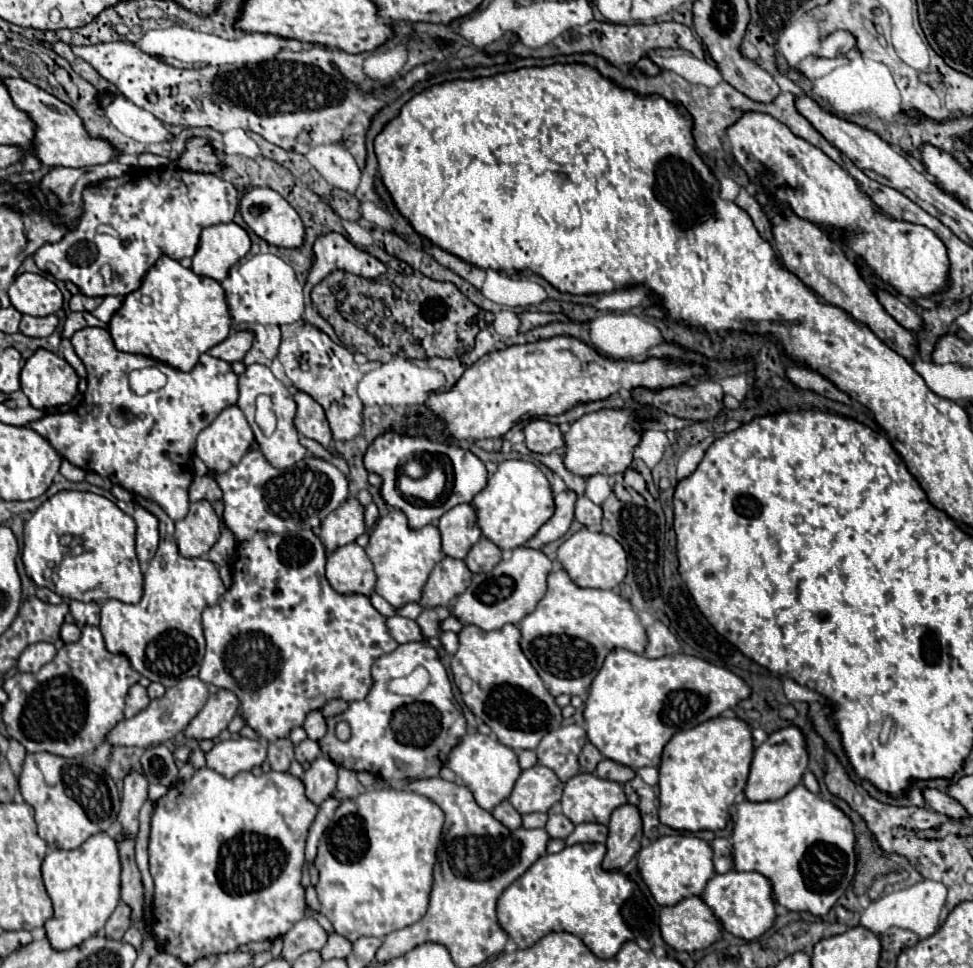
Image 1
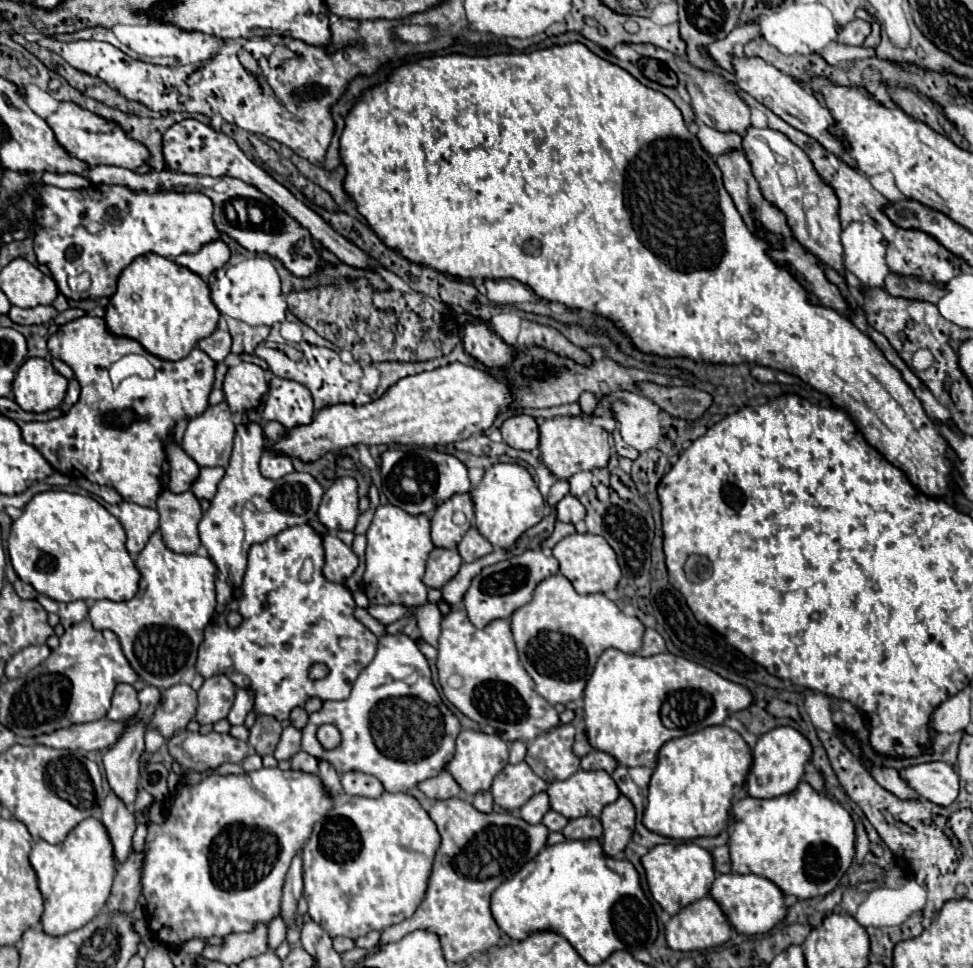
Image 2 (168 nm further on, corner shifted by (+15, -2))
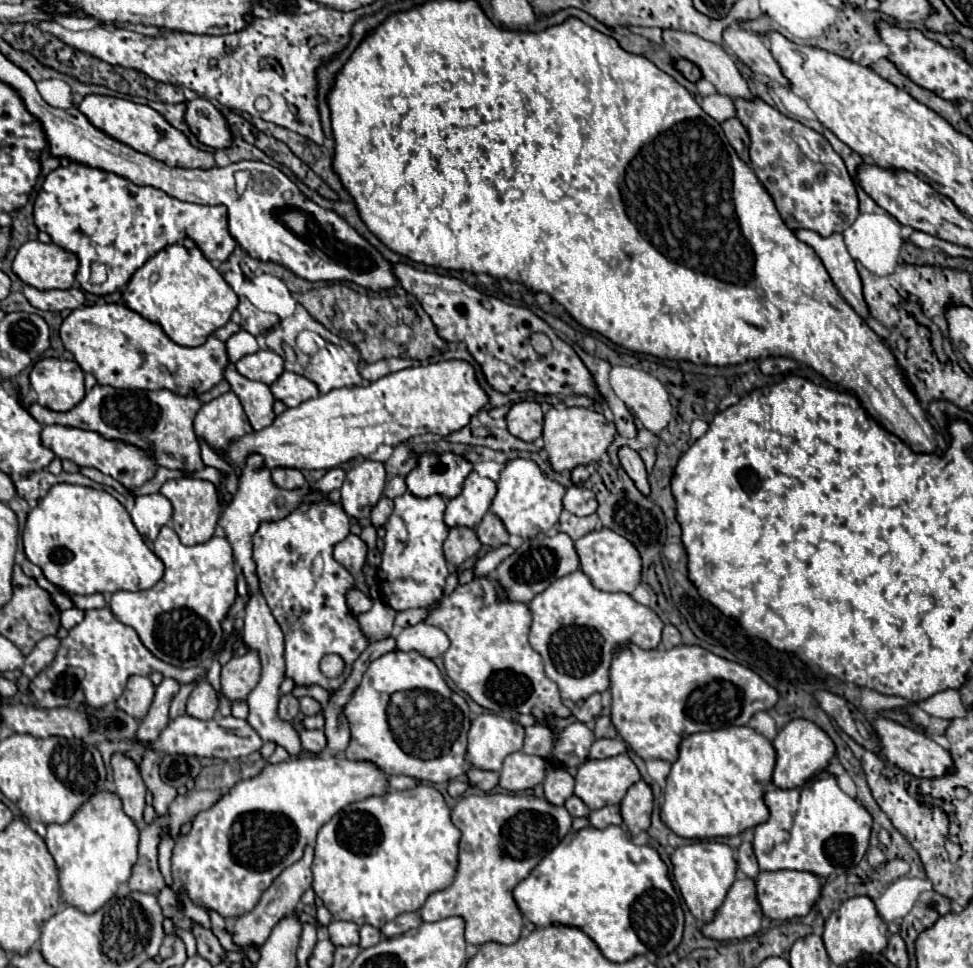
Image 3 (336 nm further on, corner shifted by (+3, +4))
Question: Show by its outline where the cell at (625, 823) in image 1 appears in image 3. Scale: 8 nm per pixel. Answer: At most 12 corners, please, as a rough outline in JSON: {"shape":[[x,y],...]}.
{"shape":[[644,780],[620,802],[630,834],[650,826],[654,796]]}

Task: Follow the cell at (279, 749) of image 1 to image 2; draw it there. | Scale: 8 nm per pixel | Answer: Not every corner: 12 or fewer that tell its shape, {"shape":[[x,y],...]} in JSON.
{"shape":[[260,716],[250,728],[248,744],[258,756],[274,754],[282,724]]}

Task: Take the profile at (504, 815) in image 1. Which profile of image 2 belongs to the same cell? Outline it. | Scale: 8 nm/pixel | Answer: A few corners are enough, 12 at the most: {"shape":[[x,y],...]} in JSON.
{"shape":[[490,792],[474,796],[472,806],[490,814],[494,810],[494,800]]}

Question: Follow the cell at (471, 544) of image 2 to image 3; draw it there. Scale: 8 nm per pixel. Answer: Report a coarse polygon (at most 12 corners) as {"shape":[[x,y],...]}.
{"shape":[[488,512],[476,528],[482,544],[508,544],[508,530]]}

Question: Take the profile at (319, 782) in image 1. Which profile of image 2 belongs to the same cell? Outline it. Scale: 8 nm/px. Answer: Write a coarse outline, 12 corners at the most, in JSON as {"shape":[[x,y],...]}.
{"shape":[[306,752],[292,756],[292,770],[318,772],[318,760]]}

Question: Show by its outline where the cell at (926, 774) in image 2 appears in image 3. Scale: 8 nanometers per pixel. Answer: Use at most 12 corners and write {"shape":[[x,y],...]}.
{"shape":[[888,718],[872,720],[884,758],[916,778],[944,776],[948,750]]}

